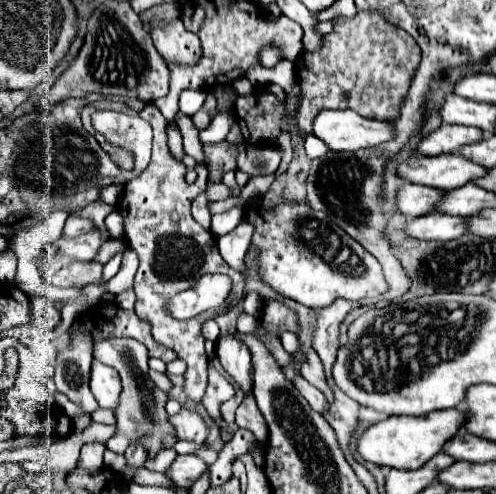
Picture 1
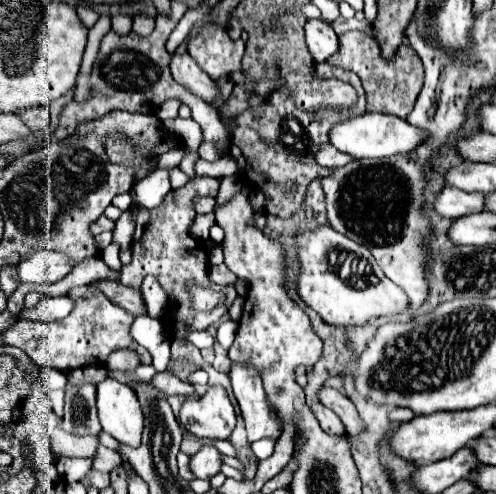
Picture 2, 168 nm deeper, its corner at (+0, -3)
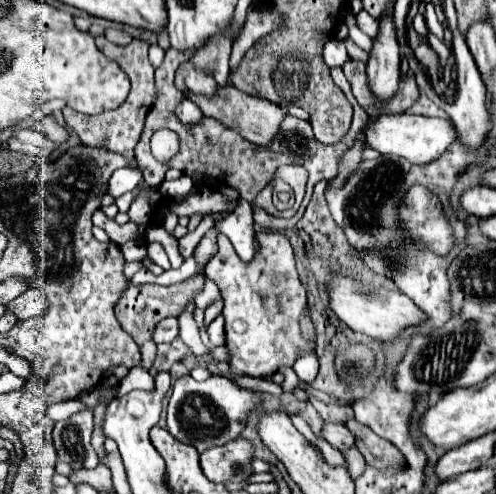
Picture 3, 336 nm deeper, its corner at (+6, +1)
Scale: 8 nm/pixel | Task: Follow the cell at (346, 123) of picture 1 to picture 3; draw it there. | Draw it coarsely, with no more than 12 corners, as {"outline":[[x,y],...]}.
{"outline":[[380,114],[366,146],[414,164],[442,156],[456,138],[450,122]]}

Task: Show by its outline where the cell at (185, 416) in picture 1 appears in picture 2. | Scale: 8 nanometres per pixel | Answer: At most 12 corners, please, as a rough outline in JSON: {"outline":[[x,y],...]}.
{"outline":[[222,386],[184,400],[180,424],[196,438],[226,440],[234,406]]}

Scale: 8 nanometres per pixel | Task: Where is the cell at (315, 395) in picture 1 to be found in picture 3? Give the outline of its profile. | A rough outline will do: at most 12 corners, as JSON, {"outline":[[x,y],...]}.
{"outline":[[324,422],[322,436],[338,450],[354,446],[340,422]]}

